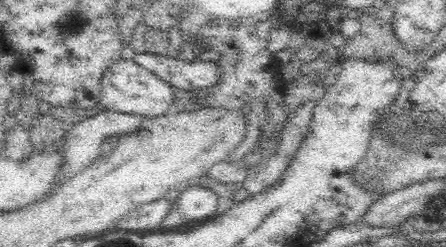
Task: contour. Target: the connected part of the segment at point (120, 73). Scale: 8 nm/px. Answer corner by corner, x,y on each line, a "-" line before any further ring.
121,58
113,62
104,72
101,80
101,98
98,105
103,109
119,113
136,114
148,118
164,115
176,110
176,88
156,74
140,67
132,61

